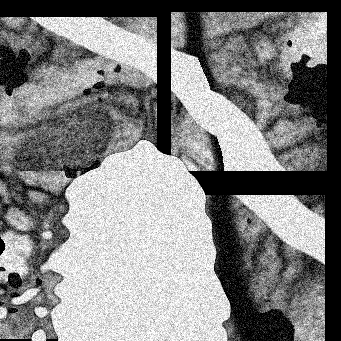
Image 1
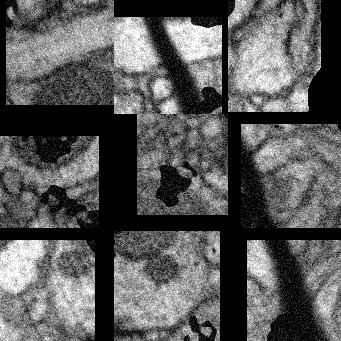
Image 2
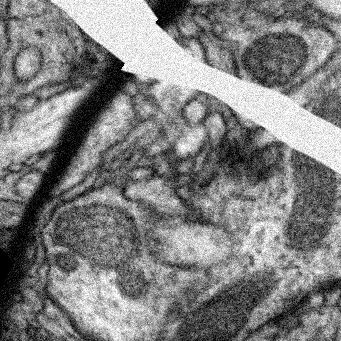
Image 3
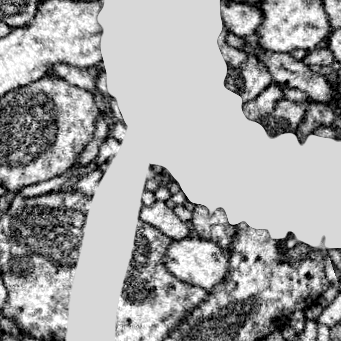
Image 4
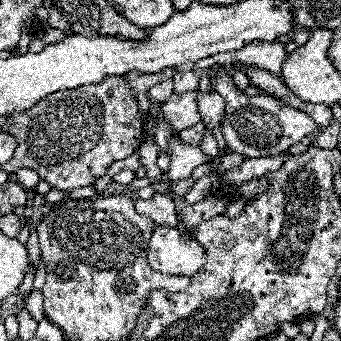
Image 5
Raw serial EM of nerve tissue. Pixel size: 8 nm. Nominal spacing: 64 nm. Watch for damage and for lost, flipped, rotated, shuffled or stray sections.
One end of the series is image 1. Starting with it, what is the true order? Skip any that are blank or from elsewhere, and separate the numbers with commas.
1, 2, 4, 3, 5

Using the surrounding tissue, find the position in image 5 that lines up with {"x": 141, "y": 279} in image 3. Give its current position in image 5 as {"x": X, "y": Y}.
{"x": 135, "y": 281}

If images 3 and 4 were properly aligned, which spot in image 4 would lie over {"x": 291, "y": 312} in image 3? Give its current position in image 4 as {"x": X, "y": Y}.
{"x": 277, "y": 331}

